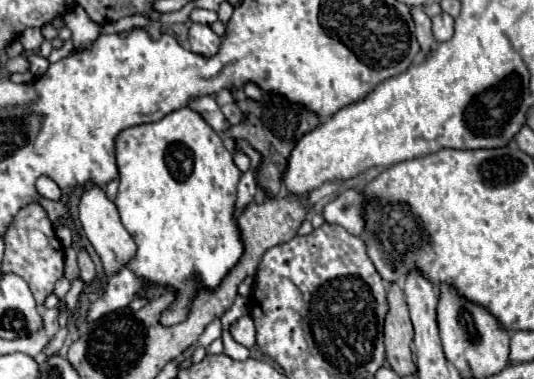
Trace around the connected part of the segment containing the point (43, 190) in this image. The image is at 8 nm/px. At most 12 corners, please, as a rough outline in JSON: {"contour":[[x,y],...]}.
{"contour":[[39,176],[35,188],[47,200],[61,200],[61,190],[49,176]]}

